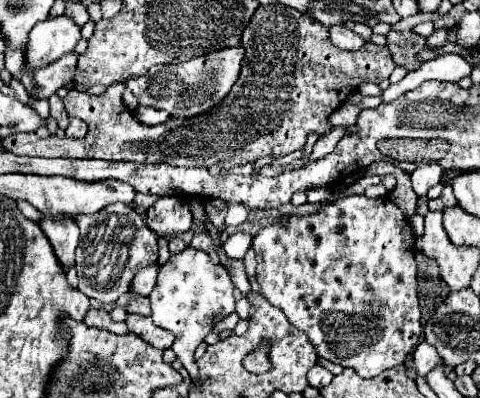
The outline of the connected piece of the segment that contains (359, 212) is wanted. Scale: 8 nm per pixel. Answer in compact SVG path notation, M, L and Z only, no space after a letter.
M349 195L345 199L337 199L333 203L323 205L317 213L311 215L291 215L287 225L273 223L263 227L255 239L253 239L253 249L257 253L257 283L261 285L261 295L281 309L289 323L295 325L297 329L305 331L309 341L313 343L315 351L319 357L329 359L331 363L337 363L341 367L353 369L359 377L373 377L385 371L387 367L395 367L407 359L411 349L417 345L419 335L421 335L421 311L419 311L419 299L417 299L417 265L415 265L415 235L413 229L405 217L405 213L389 199L389 197L379 197L379 199L369 199L365 195Z

